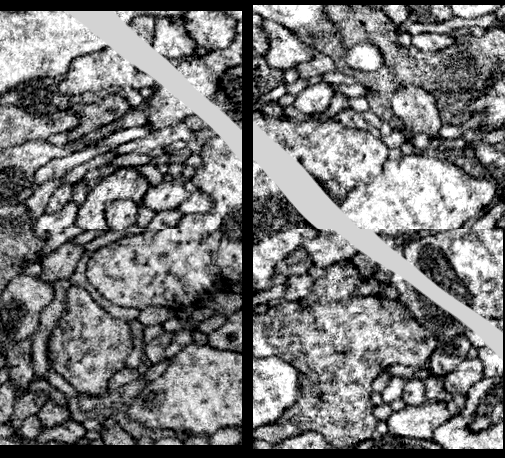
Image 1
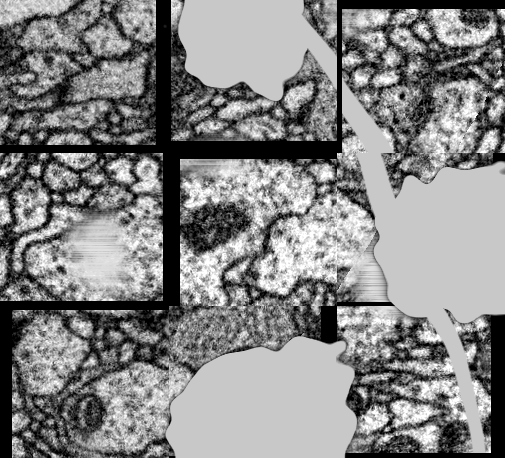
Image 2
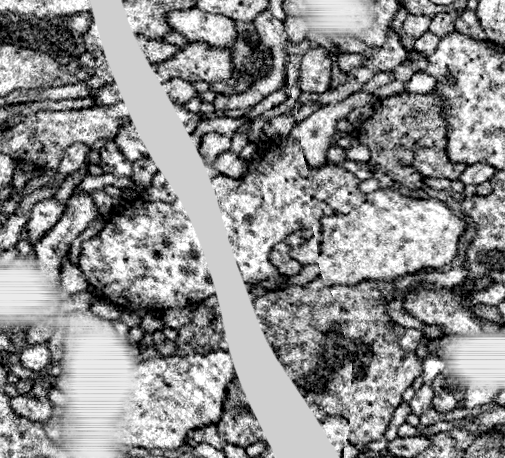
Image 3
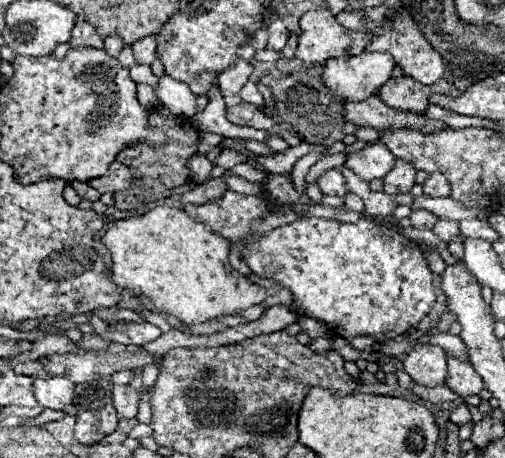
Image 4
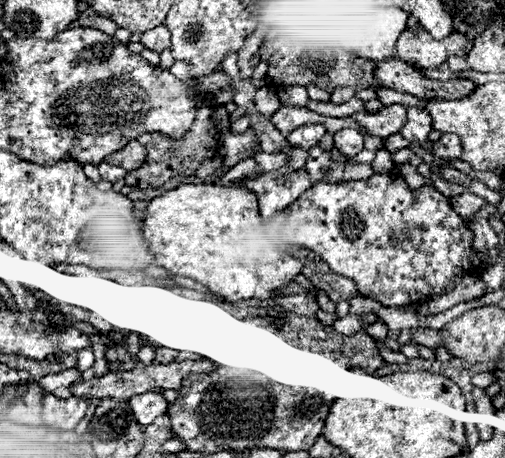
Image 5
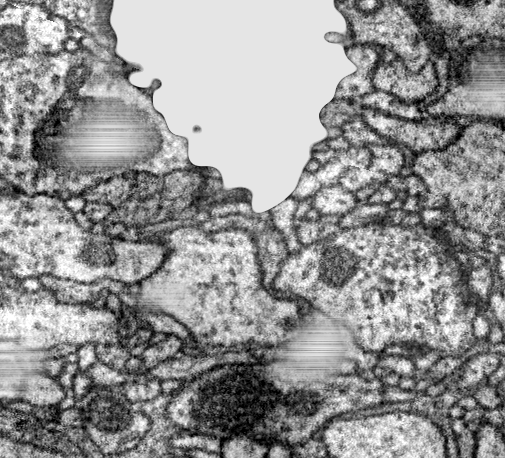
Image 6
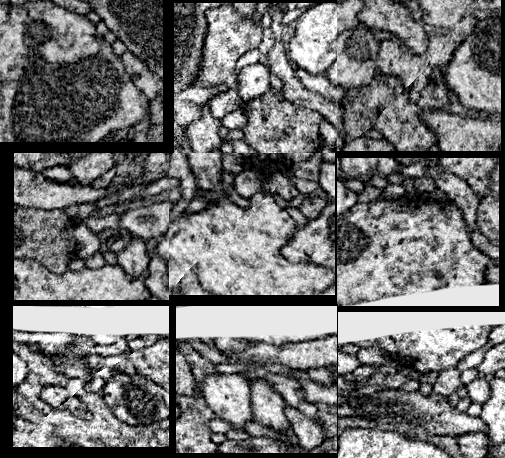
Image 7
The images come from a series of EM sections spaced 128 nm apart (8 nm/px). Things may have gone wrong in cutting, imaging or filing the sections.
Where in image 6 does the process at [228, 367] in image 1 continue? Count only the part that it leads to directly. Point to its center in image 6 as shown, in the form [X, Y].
[402, 453]

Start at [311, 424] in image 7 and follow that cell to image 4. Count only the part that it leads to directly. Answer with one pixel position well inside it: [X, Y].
[302, 457]

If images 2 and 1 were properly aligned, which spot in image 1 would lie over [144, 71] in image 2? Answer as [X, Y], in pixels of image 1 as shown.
[209, 77]

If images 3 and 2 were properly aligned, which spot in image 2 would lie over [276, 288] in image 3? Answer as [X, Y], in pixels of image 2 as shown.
[190, 308]

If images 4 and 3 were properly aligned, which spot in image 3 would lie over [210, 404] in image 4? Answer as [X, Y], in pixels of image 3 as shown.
[342, 366]

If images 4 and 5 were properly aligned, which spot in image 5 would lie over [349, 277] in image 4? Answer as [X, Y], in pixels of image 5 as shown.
[374, 237]

